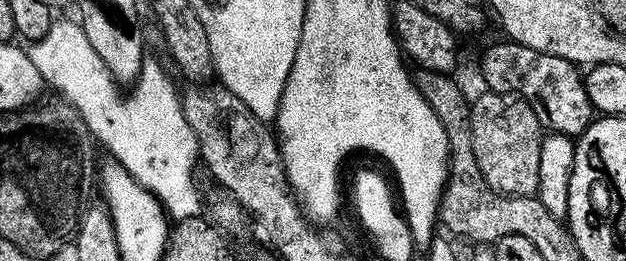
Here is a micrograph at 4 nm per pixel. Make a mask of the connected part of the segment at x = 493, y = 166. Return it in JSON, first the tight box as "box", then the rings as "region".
{"box":[470,91,540,196],"region":[[[484,91],[480,100],[473,100],[470,105],[470,128],[472,131],[472,150],[476,156],[476,168],[486,179],[486,183],[496,193],[509,196],[529,196],[540,188],[538,179],[538,159],[540,158],[539,144],[521,145],[522,133],[516,128],[518,119],[523,127],[532,131],[538,127],[536,113],[527,105],[521,106],[520,110],[512,107],[508,111],[508,125],[498,120],[502,113],[502,105],[497,94]]]}

